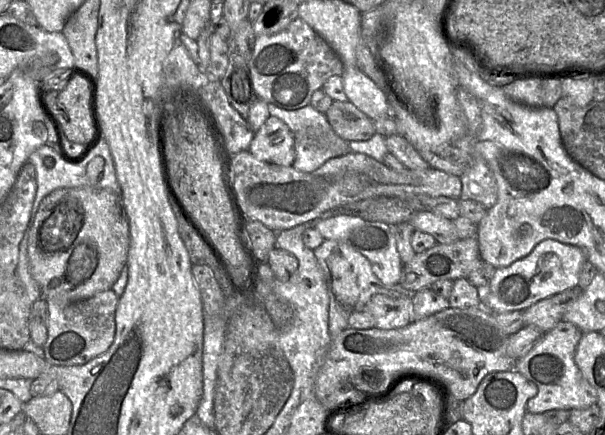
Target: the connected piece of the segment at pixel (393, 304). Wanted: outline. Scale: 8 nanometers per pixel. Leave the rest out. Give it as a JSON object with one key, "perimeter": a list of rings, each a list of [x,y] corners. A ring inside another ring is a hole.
{"perimeter":[[[374,294],[367,302],[374,317],[375,327],[383,330],[402,328],[414,321],[411,298],[393,298]]]}

